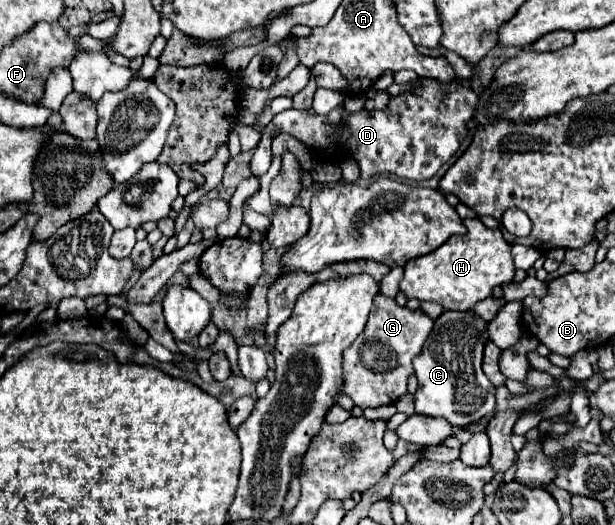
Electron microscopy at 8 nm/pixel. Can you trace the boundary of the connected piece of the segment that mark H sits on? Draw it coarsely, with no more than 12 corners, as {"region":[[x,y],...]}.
{"region":[[478,217],[404,265],[408,299],[470,311],[514,279],[510,245]]}

